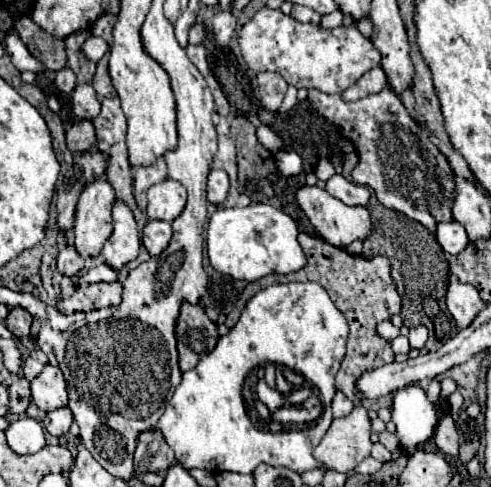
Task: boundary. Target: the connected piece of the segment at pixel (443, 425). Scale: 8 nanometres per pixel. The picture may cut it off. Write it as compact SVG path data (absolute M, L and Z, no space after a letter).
M444 415L438 425L436 425L436 433L434 433L434 441L438 445L440 451L444 451L446 455L458 455L458 433L454 427L454 421L450 415Z

